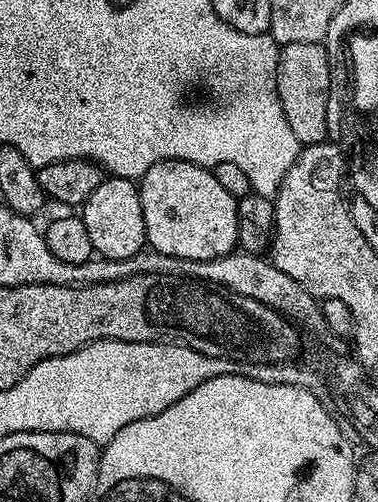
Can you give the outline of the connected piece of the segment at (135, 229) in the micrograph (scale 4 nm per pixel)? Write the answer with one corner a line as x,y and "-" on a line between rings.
106,177
82,204
82,218
86,233
90,233
92,250
99,258
125,259
145,250
146,221
142,213
140,188
133,180

